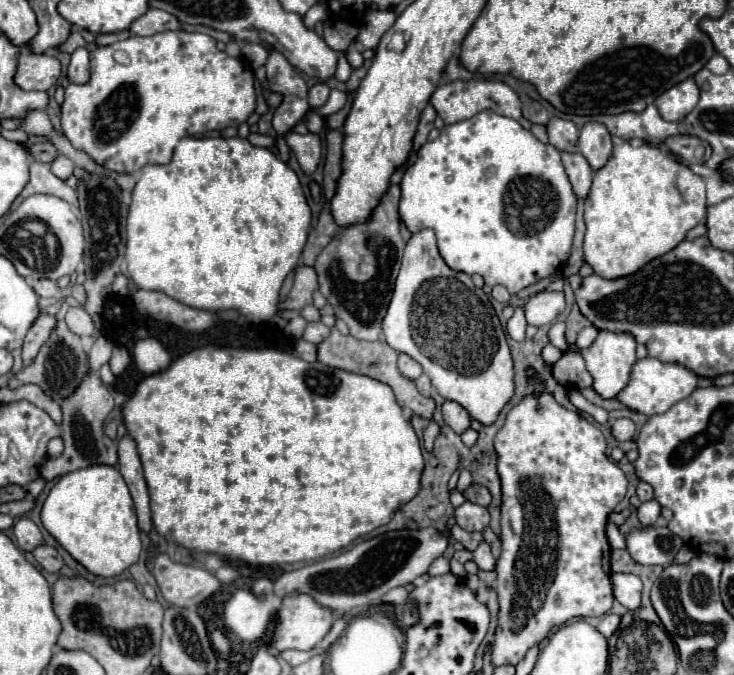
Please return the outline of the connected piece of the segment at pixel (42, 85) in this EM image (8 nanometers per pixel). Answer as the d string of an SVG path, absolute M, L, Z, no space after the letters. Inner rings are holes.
M20 51L18 55L18 67L14 75L14 83L24 91L46 91L50 89L58 77L62 75L60 61L46 55L36 55L30 51Z

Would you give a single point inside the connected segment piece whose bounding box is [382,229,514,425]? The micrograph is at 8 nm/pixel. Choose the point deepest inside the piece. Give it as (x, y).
(437, 316)

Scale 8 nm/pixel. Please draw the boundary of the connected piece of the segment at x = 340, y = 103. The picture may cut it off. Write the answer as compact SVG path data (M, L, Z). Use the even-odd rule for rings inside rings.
M332 89L327 103L323 107L315 109L315 111L321 117L326 118L329 115L334 114L341 108L343 108L344 105L346 104L347 99L348 96L346 93L341 92L337 89Z

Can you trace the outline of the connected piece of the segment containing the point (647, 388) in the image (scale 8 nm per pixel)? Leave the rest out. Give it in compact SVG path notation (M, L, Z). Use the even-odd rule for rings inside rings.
M646 357L642 361L636 361L632 369L632 377L628 387L618 395L618 401L622 401L626 407L644 413L644 415L658 415L666 413L672 405L678 401L690 397L698 389L698 375L690 369L678 365L678 363L662 363L658 359Z

